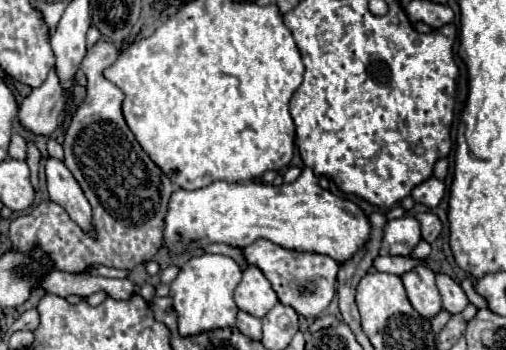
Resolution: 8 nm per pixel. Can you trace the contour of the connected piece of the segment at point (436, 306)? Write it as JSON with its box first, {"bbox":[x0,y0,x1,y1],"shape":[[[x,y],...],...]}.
{"bbox":[402,266,442,318],"shape":[[[428,266],[414,268],[402,276],[408,300],[422,318],[434,318],[442,310],[442,296],[436,288],[436,274]]]}

